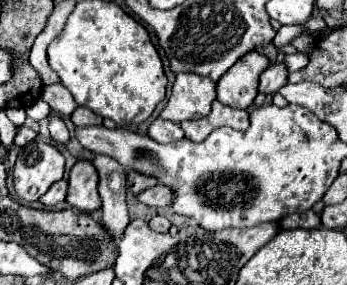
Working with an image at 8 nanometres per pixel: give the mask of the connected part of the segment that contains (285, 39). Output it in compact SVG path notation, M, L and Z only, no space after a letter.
M283 25L283 27L277 31L277 35L275 35L275 39L273 39L273 43L275 43L275 47L277 47L276 62L281 62L285 59L285 53L281 51L281 47L289 45L295 37L299 37L299 35L303 35L303 33L309 35L311 31L305 29L303 25Z

